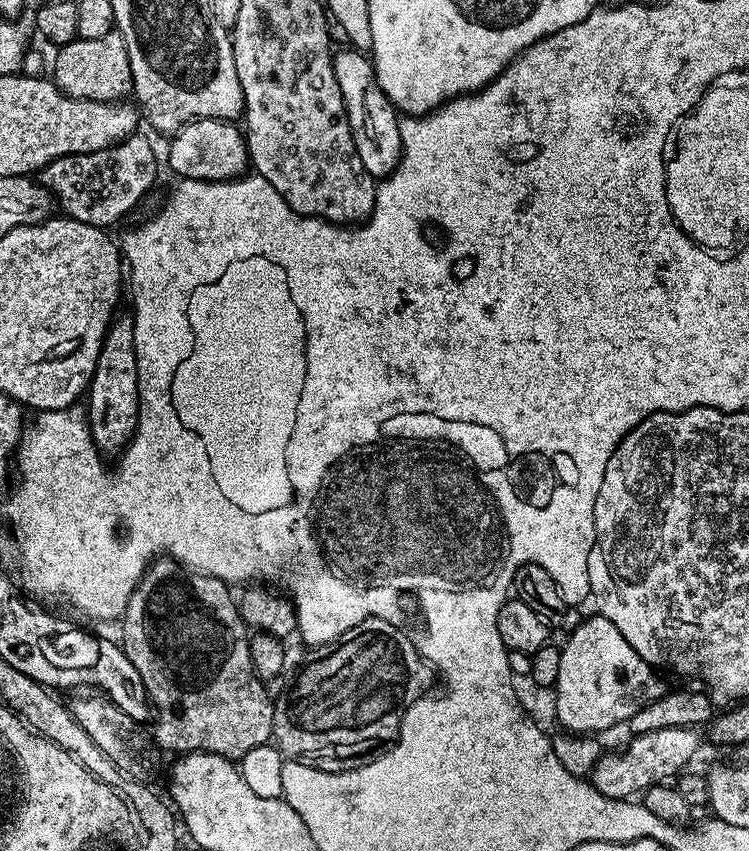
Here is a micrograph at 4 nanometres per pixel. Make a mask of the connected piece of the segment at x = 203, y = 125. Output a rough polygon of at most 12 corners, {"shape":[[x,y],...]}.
{"shape":[[192,120],[171,137],[168,164],[186,180],[249,171],[235,123]]}

